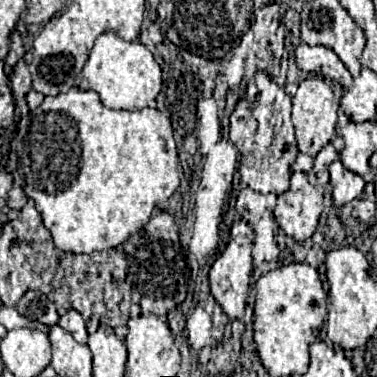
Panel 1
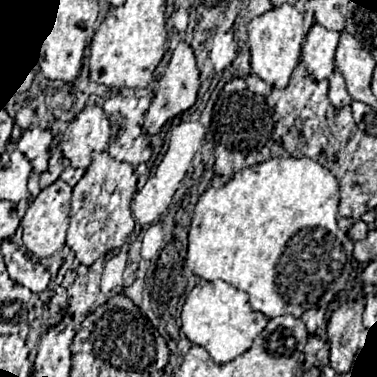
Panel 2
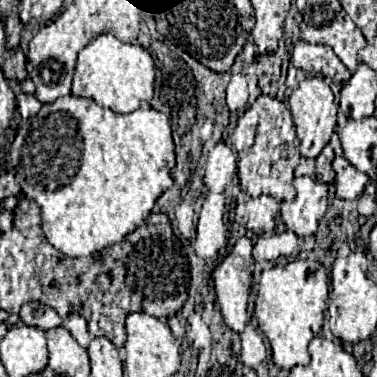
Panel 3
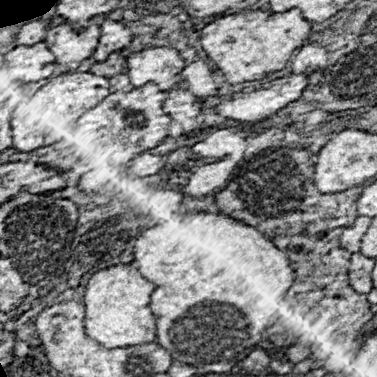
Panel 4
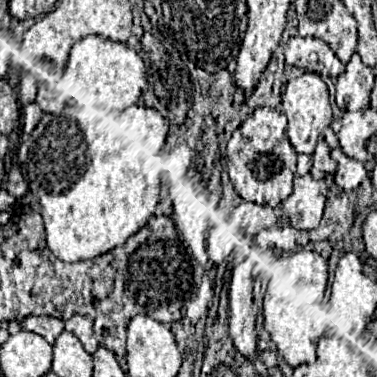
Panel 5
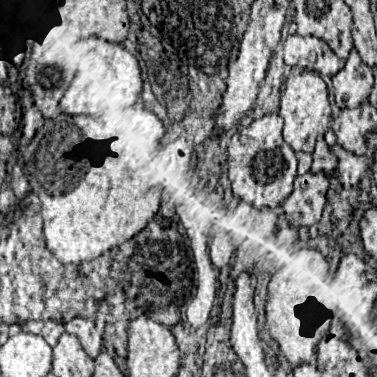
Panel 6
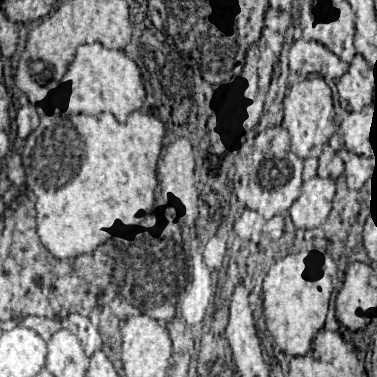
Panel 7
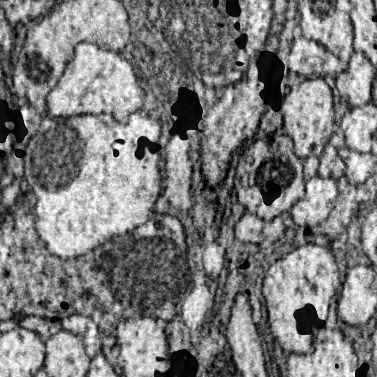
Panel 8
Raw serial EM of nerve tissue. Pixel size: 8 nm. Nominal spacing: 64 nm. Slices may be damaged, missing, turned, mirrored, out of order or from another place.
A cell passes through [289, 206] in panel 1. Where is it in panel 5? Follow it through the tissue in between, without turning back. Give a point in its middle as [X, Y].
[304, 209]

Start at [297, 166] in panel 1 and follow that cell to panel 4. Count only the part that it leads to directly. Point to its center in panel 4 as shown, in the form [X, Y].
[117, 82]

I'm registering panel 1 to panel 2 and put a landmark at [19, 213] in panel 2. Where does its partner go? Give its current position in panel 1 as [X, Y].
[342, 113]

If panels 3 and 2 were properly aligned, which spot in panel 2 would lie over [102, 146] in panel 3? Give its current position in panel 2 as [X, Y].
[258, 255]

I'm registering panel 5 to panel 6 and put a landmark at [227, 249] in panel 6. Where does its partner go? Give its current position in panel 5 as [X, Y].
[227, 247]

